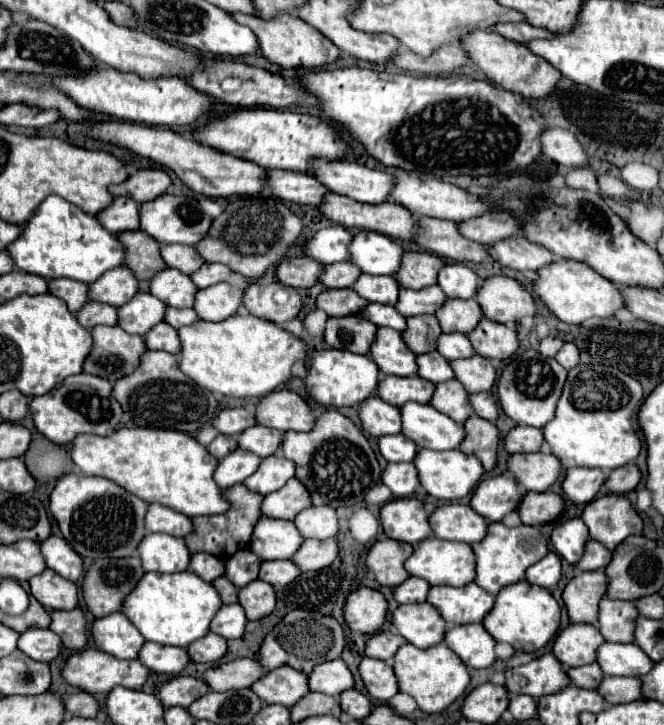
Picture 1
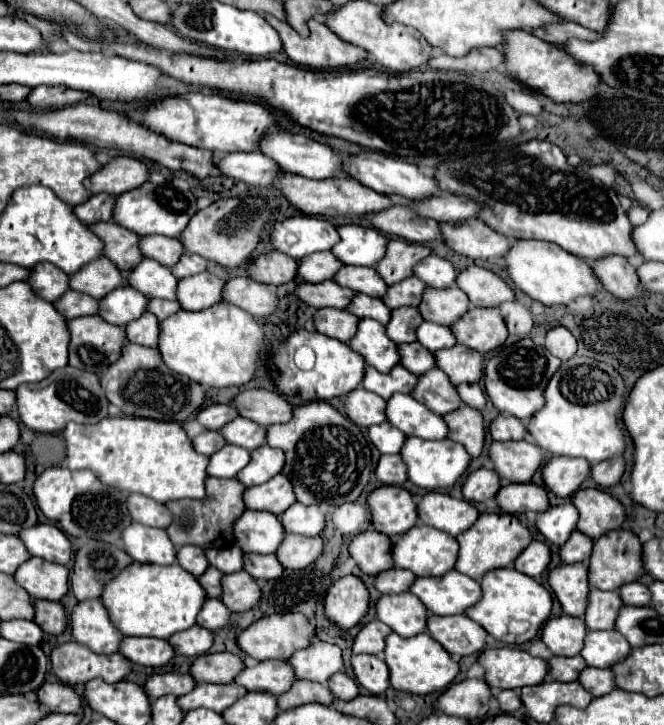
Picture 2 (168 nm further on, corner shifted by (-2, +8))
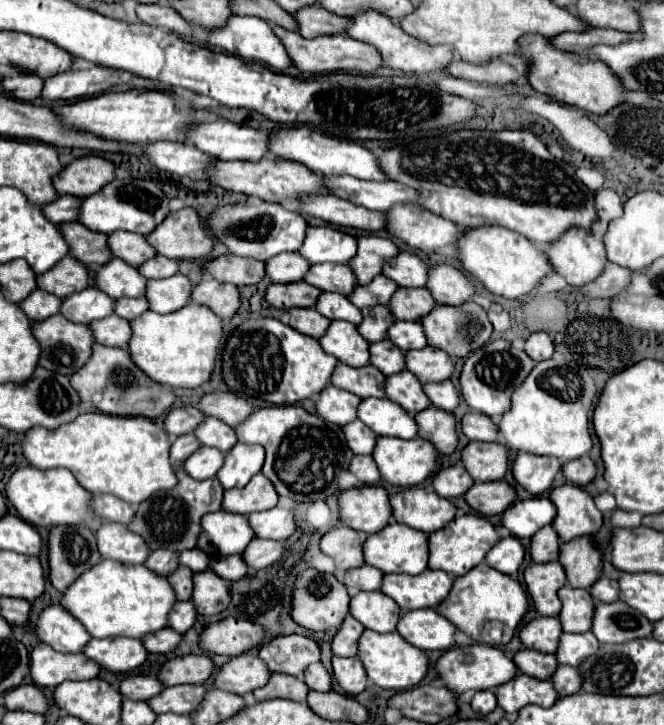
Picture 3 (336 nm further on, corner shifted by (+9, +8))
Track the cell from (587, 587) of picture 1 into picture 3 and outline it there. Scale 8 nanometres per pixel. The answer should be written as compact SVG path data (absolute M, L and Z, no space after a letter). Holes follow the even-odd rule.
M559 562L529 564L523 572L527 592L533 600L533 608L541 616L557 616L561 612L557 600L557 588L565 586L565 570Z

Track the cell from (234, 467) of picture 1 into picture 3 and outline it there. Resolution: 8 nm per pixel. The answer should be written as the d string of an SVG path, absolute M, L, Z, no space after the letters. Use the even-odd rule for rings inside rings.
M197 448L187 460L185 460L185 472L195 480L207 480L217 474L217 470L223 464L225 454L217 452L217 448Z

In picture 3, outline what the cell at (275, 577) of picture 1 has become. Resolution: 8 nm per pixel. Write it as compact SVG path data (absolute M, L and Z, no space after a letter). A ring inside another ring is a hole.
M219 556L219 558L211 558L209 568L221 576L223 580L235 582L243 576L249 574L249 568L245 562L241 562L241 556Z

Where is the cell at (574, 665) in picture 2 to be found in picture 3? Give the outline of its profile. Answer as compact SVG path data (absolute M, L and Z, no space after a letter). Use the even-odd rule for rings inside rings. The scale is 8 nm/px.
M527 648L519 650L513 656L513 662L519 668L519 672L541 680L549 680L557 668L557 660L553 654L541 654L537 650L527 650Z

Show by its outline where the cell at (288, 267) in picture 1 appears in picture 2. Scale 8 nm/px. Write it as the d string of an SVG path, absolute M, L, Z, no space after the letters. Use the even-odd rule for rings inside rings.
M272 250L272 252L260 254L252 262L248 272L250 272L250 278L254 278L262 284L280 286L280 284L286 284L296 278L296 268L298 268L298 262L294 258L284 256L284 252Z

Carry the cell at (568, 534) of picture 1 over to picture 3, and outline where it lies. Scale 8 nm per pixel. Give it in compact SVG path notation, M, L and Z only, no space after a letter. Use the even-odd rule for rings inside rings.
M547 496L515 500L503 514L501 524L517 538L531 538L545 524L551 524L557 510Z

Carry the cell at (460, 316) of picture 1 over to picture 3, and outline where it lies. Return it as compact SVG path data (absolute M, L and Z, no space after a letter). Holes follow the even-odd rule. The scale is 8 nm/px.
M397 288L389 300L389 310L397 320L421 320L433 308L427 288Z

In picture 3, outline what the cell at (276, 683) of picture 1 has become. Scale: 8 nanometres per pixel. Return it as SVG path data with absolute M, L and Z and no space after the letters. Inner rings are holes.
M239 654L229 658L215 676L215 688L231 694L247 694L269 680L269 668L261 664L261 658L255 654Z

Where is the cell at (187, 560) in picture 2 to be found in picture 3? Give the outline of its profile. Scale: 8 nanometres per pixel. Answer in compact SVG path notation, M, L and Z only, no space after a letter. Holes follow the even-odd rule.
M153 550L147 560L145 566L149 570L153 570L159 576L169 576L179 564L177 564L177 554L169 552L169 550Z

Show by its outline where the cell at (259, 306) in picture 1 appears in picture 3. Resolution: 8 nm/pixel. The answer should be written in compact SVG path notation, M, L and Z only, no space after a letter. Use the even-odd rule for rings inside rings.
M203 278L191 292L191 300L213 310L221 320L229 320L239 308L239 288L233 284L217 284Z

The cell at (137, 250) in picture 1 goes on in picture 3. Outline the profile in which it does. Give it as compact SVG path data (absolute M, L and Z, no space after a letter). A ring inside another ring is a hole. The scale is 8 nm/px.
M67 222L59 226L61 236L69 244L69 252L75 260L79 260L85 266L101 266L105 260L111 258L111 252L107 248L107 236L91 232L79 222Z

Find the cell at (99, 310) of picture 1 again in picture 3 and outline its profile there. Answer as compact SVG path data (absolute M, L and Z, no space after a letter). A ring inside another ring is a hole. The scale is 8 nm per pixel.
M33 290L25 300L19 302L19 308L31 320L45 320L47 316L57 314L59 306L61 306L61 298L57 298L49 292L41 292L41 290Z

